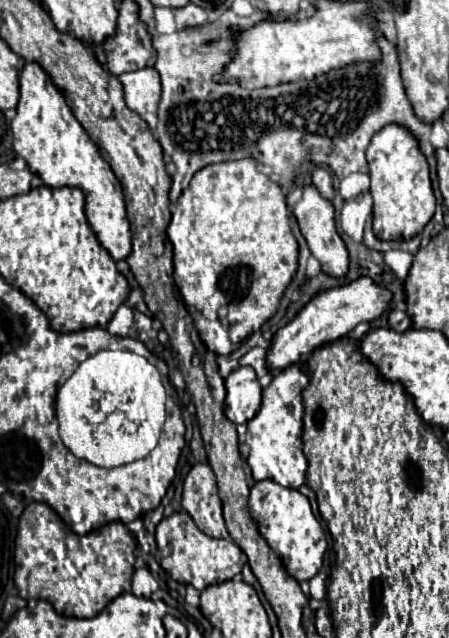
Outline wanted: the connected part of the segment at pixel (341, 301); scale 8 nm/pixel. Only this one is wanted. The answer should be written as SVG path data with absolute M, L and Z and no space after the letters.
M358 277L352 283L332 287L332 289L318 293L290 323L286 323L284 327L280 327L274 333L268 355L266 355L268 369L284 371L284 369L296 365L300 361L300 357L312 353L316 347L320 347L324 343L332 343L344 335L348 335L358 323L378 319L384 311L388 311L390 301L392 301L392 291L388 287L384 287L382 283L372 281L370 277Z

